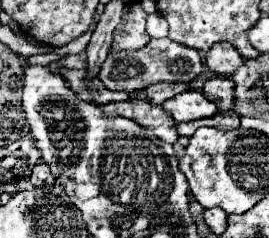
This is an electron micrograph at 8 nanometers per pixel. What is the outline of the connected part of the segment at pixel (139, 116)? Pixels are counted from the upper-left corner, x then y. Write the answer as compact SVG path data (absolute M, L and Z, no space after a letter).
M130 94L128 102L112 102L112 104L104 104L102 112L108 114L120 114L124 118L136 120L136 124L140 124L142 128L154 130L154 134L164 140L174 144L178 140L178 132L174 128L174 120L168 112L164 112L160 106L152 106L148 100L136 98L134 94Z

